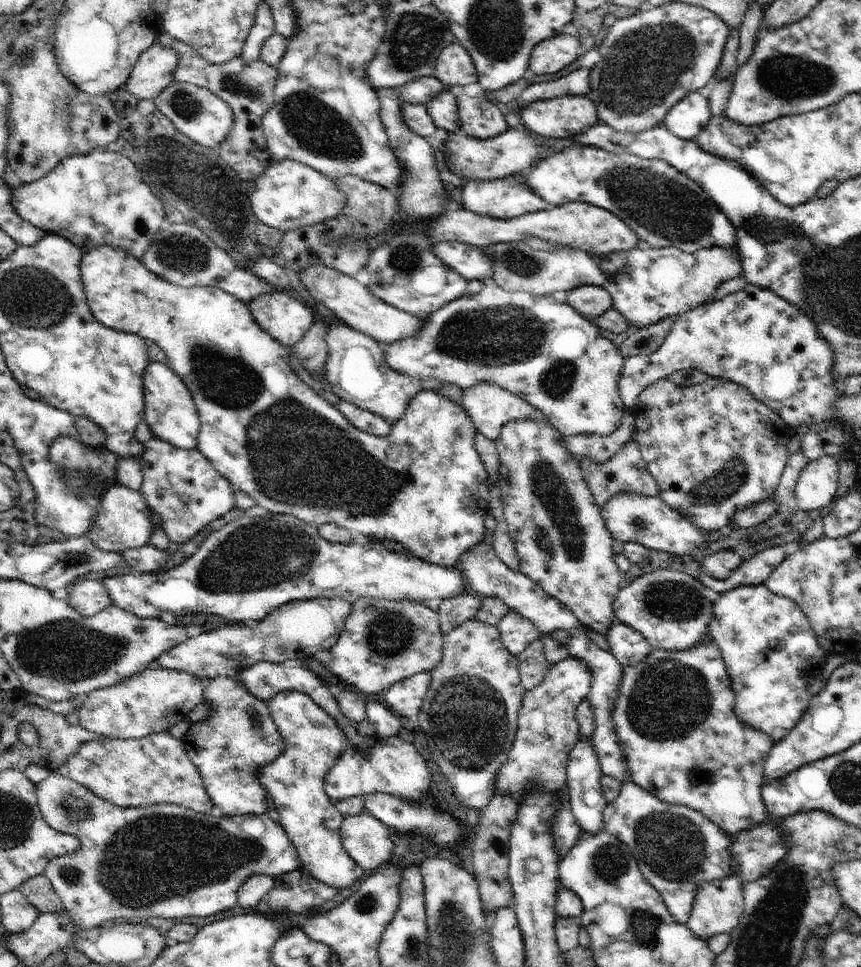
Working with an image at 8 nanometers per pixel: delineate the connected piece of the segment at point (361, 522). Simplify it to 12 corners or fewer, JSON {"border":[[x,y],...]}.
{"border":[[83,254],[100,324],[154,342],[197,449],[271,513],[447,569],[484,540],[462,405],[347,422],[222,289]]}

